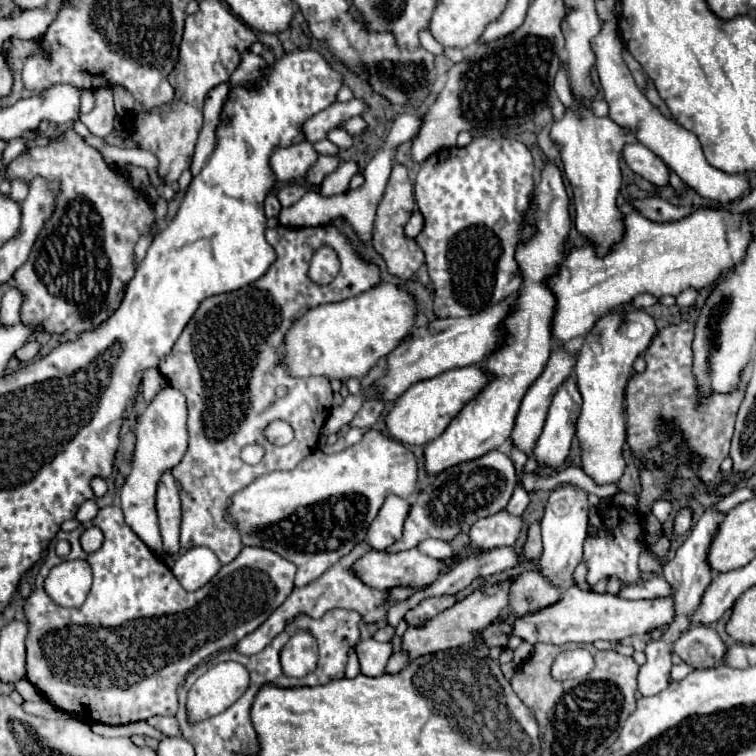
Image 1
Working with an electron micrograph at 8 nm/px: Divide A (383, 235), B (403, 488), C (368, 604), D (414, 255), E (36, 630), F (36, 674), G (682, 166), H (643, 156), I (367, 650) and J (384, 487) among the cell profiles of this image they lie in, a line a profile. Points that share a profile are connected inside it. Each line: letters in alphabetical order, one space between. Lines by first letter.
A D
B J
C
E F
G
H
I

